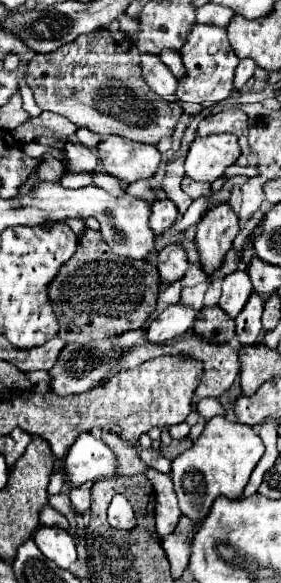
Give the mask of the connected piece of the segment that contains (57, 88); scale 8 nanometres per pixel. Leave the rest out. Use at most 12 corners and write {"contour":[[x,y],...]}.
{"contour":[[97,30],[35,54],[41,110],[159,144],[181,108],[143,82],[139,50]]}

